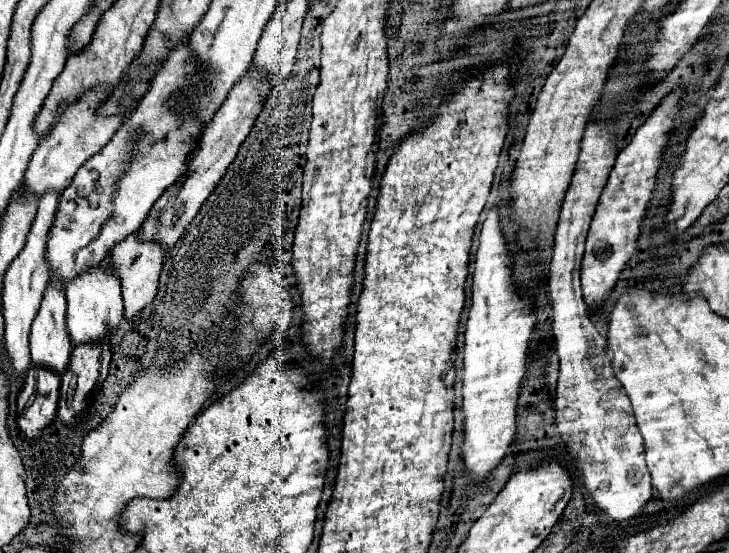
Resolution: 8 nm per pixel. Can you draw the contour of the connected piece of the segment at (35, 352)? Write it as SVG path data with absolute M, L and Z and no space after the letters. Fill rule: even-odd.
M52 279L44 291L44 299L40 303L38 315L32 323L30 333L30 351L32 351L32 365L36 367L52 367L56 373L64 373L64 367L68 365L68 351L72 351L72 343L68 339L66 329L66 299L64 299L64 285L56 279Z

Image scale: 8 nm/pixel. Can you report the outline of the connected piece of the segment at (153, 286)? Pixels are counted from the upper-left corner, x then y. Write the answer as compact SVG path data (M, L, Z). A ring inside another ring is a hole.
M138 233L128 235L124 241L120 241L112 253L110 253L110 263L114 271L120 275L122 281L122 297L124 297L124 315L128 319L134 319L146 305L150 305L156 297L158 289L158 277L160 269L164 263L164 247L160 243L152 241L142 241Z

